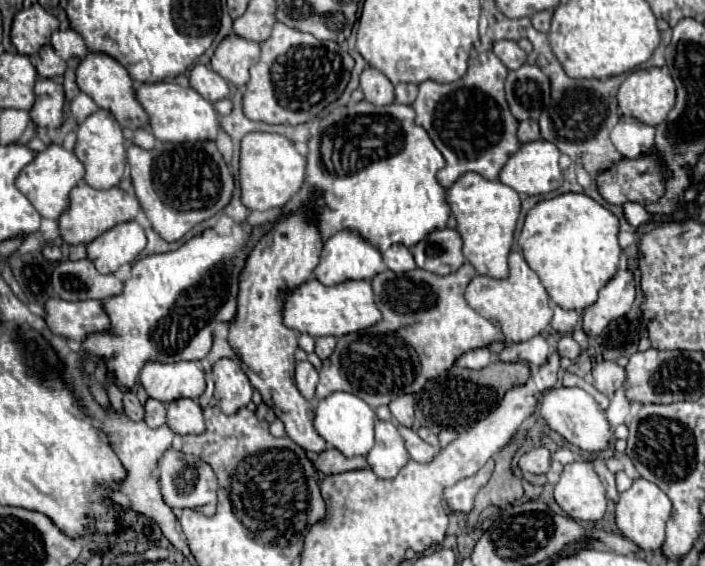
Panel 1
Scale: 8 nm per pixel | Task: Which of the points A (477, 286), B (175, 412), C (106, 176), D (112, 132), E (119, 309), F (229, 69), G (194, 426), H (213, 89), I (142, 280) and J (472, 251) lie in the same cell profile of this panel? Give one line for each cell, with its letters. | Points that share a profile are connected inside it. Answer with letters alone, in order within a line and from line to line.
A
B G
C D
E I
F
H
J

